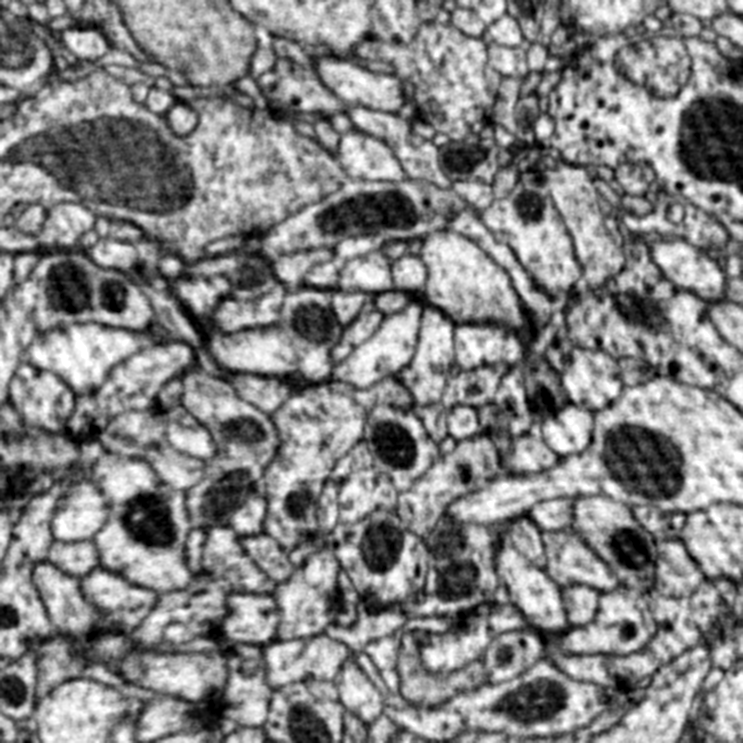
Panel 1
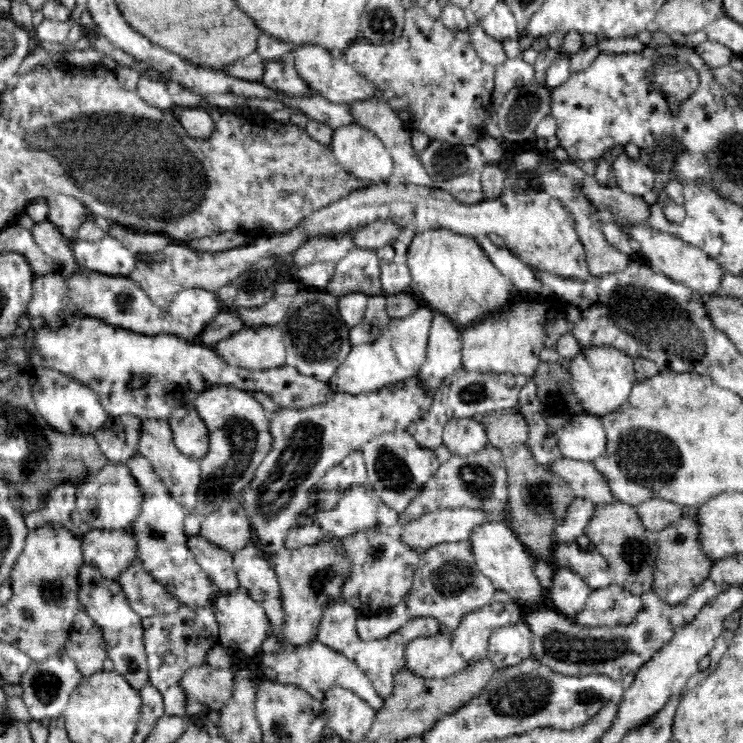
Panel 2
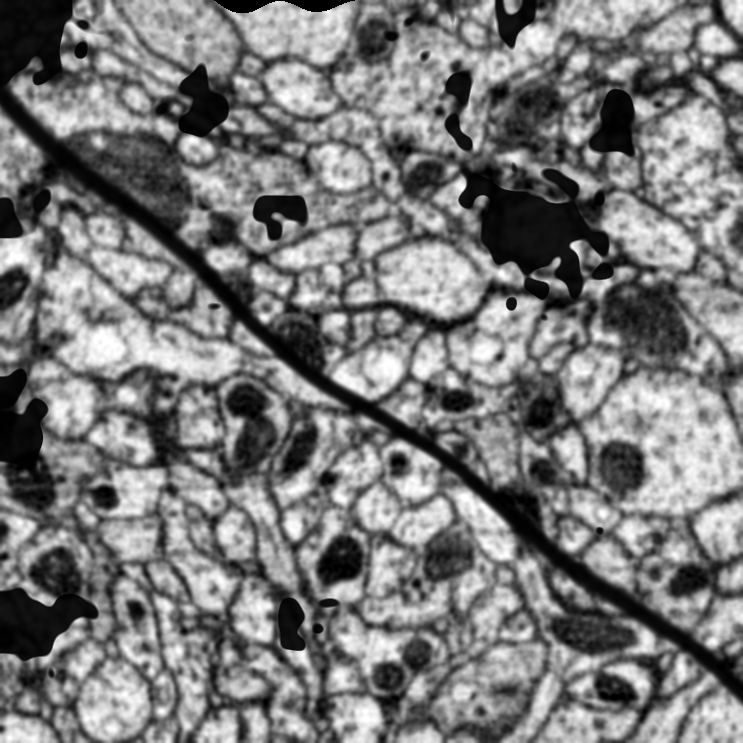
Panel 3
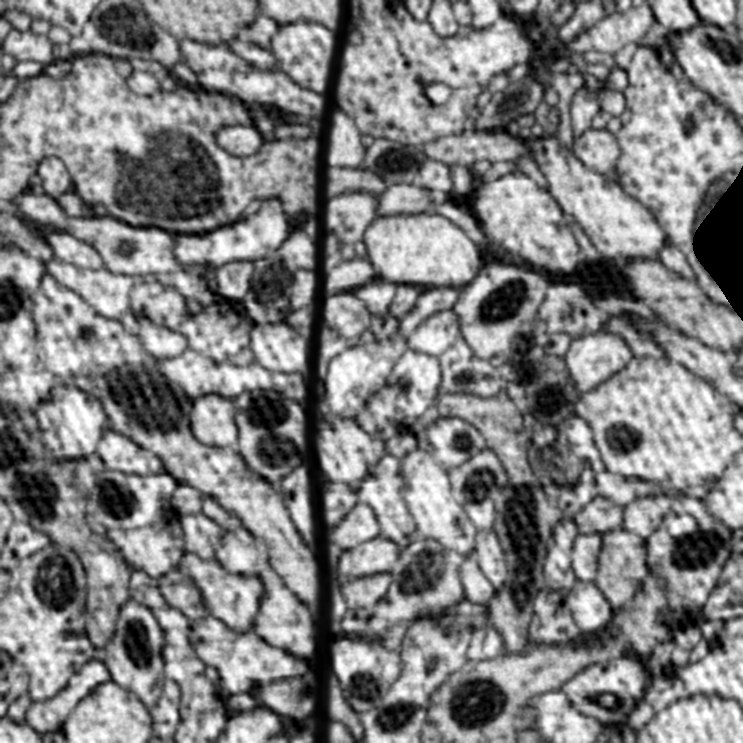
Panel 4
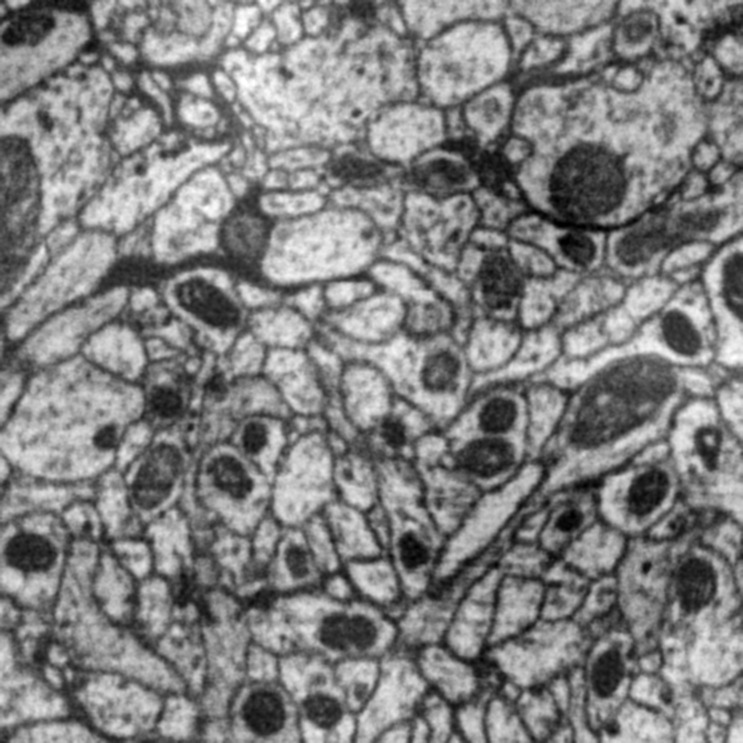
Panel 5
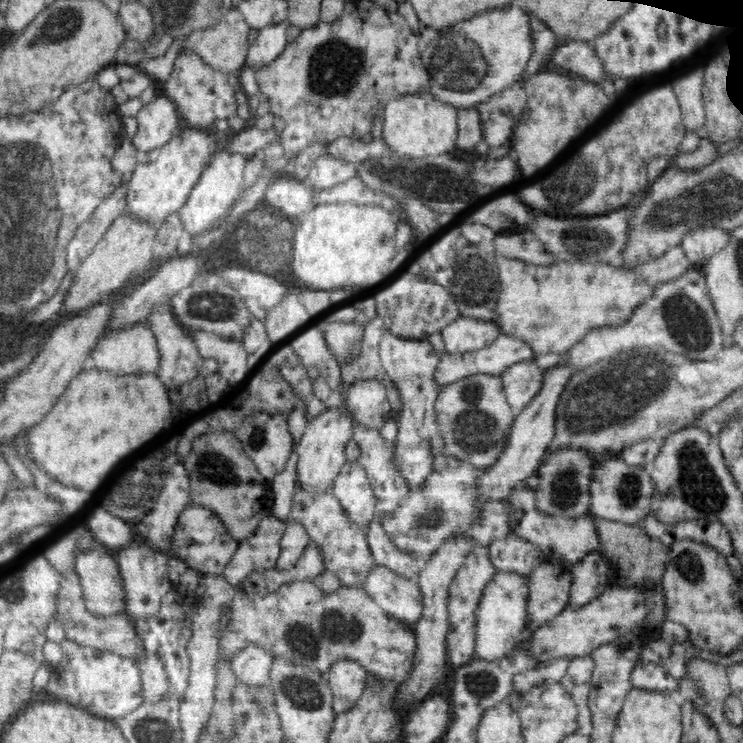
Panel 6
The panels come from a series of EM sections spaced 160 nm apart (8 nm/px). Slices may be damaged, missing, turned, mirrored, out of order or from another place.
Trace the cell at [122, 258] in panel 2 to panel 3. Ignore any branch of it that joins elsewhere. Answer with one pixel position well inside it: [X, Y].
[107, 231]

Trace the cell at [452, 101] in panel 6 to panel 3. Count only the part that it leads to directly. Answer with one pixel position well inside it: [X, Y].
[299, 89]

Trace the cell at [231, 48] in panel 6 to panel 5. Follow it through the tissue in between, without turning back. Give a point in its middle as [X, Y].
[158, 49]

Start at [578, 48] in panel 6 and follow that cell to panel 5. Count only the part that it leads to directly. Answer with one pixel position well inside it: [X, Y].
[543, 52]

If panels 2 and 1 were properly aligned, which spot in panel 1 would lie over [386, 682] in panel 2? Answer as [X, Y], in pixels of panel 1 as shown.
[395, 682]

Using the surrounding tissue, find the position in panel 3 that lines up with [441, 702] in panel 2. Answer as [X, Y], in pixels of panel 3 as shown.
[447, 688]

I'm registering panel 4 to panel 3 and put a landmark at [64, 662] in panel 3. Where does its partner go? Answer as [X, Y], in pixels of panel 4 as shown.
[56, 683]

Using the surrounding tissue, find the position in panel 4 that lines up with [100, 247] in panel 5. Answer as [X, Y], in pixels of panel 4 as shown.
[617, 245]

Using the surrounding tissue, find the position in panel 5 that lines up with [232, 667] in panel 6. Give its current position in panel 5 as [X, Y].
[247, 686]

